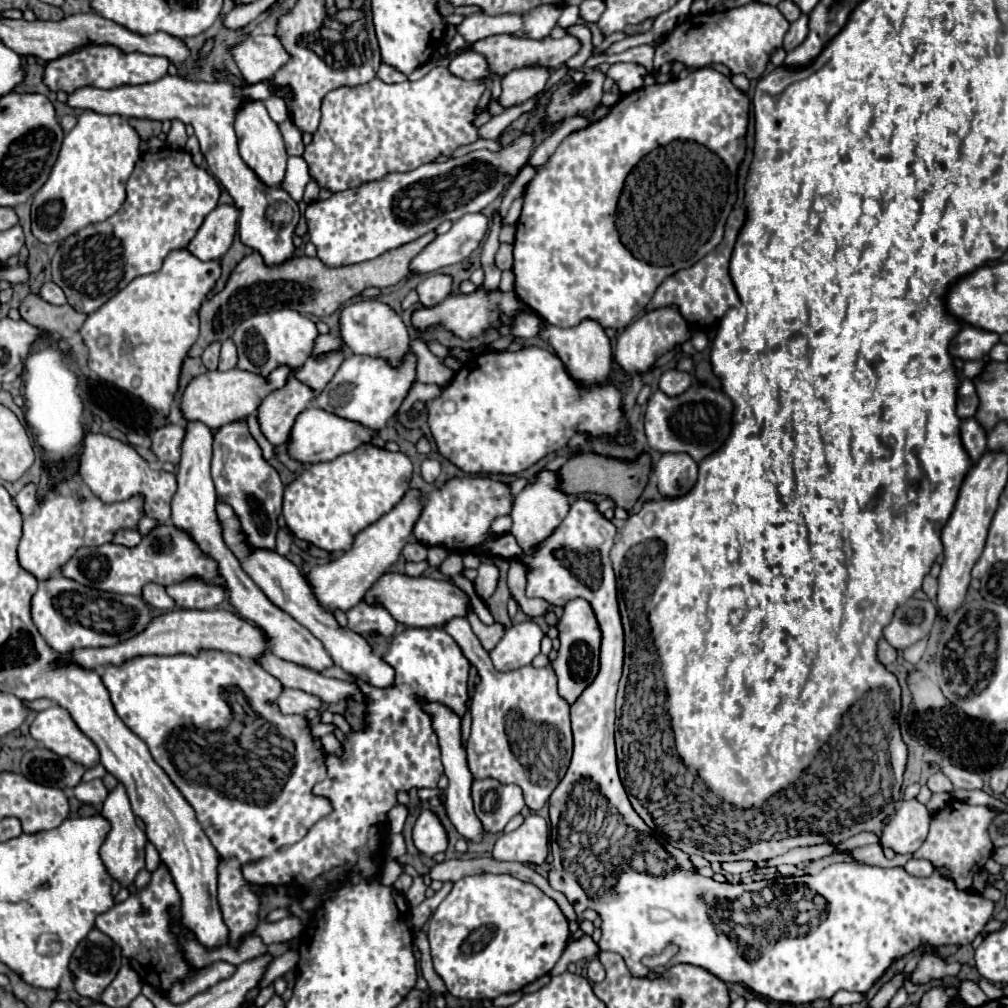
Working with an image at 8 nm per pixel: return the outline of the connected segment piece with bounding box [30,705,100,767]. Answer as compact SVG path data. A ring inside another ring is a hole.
M60 705L40 711L30 725L30 735L42 747L84 767L94 767L100 761L96 745L78 729L70 713Z

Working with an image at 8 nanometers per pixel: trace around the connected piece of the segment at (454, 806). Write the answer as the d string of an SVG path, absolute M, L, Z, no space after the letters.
M426 703L424 709L432 715L432 727L438 733L440 739L440 749L442 749L442 763L444 763L444 775L450 779L450 785L446 789L446 811L450 821L454 823L454 827L458 829L460 835L464 835L470 841L480 841L482 839L482 827L480 821L474 815L472 809L472 797L470 797L470 785L472 785L472 773L468 771L468 763L466 763L466 753L462 749L462 741L460 741L460 719L448 711L448 707L440 707L438 703Z

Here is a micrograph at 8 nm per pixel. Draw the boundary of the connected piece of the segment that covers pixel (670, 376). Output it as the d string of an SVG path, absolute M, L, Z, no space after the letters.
M676 369L666 371L660 377L660 391L664 391L668 397L676 397L676 395L684 393L690 385L692 385L692 375L676 371Z

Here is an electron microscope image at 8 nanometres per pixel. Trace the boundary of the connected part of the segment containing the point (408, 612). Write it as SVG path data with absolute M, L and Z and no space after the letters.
M384 573L364 595L368 605L382 605L398 623L406 627L442 627L454 617L466 617L468 595L448 581L428 577L408 577L404 573Z

